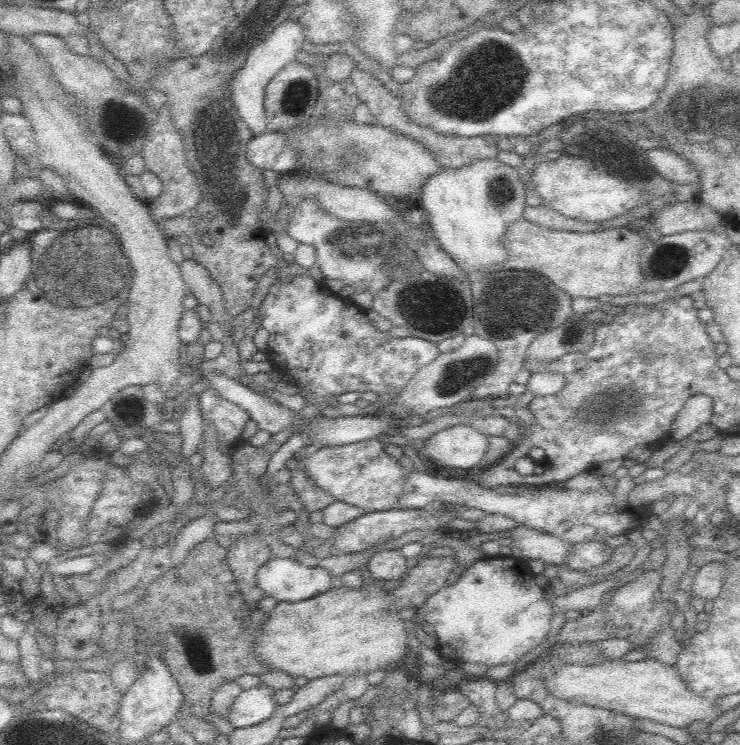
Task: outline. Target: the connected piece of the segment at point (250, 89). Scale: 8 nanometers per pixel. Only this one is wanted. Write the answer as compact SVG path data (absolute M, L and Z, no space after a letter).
M288 19L272 30L262 42L252 47L242 68L232 76L232 80L230 80L232 96L230 99L234 102L238 114L242 116L242 120L248 124L253 136L258 136L258 134L267 131L264 101L268 83L279 70L284 68L286 63L295 58L296 52L302 48L304 41L304 33L302 27L298 25L298 21Z

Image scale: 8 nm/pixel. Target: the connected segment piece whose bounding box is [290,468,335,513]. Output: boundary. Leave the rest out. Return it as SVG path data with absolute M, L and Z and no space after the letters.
M302 468L293 472L290 483L293 487L292 496L302 504L302 508L310 513L316 512L316 510L323 511L335 501L330 493L316 487Z

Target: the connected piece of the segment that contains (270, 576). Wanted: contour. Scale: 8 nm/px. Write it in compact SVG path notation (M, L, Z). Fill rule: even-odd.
M273 556L260 570L257 570L256 582L258 586L264 591L267 596L274 597L277 602L298 602L312 598L317 594L326 592L331 588L331 580L333 579L332 574L322 567L308 567L298 562L294 556L289 558L279 558Z

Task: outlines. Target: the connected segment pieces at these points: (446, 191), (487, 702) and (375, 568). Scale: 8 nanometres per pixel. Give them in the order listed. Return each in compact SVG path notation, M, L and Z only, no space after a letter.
M497 157L480 158L458 169L441 168L438 174L430 176L424 184L418 203L428 215L428 221L432 227L432 238L449 257L452 256L454 260L458 260L458 266L466 270L468 274L493 272L495 268L492 266L504 263L507 256L503 244L504 234L508 226L524 219L527 190L521 177L518 167L503 164Z
M465 676L457 684L458 690L462 692L471 704L478 706L480 711L481 723L488 726L501 727L508 725L509 721L506 712L499 709L496 699L497 684L488 680L485 676Z
M401 549L386 550L375 553L367 562L367 569L376 581L399 581L410 569L412 562L402 553Z

